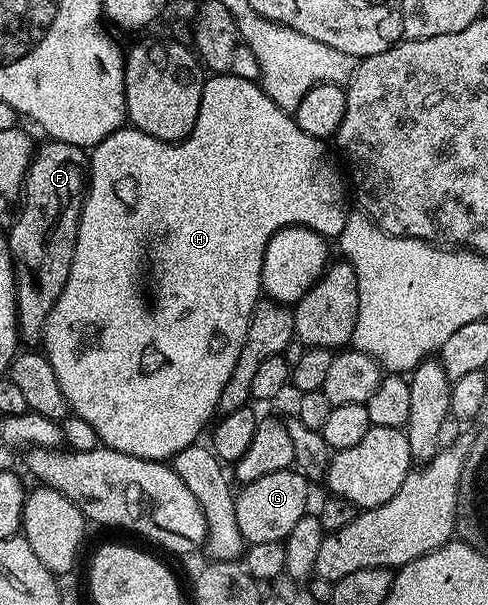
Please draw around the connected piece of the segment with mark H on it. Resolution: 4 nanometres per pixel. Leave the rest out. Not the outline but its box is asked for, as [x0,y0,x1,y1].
[43,74,350,462]

